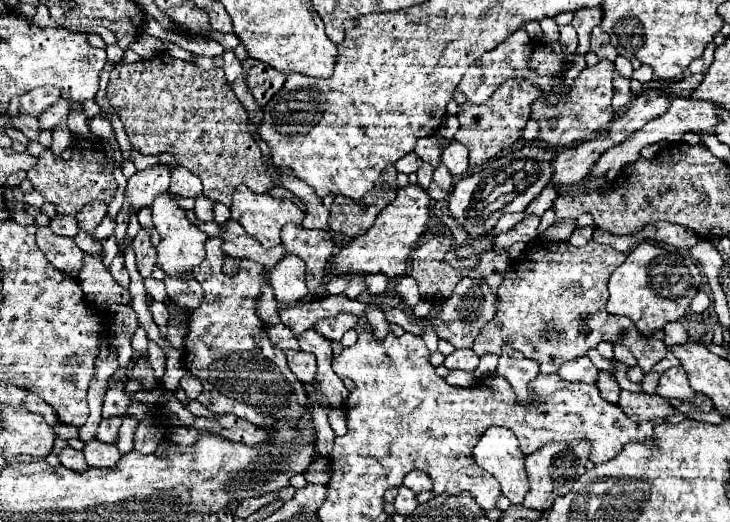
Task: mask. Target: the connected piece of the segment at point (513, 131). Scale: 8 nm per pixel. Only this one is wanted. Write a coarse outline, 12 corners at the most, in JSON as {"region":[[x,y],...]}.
{"region":[[507,79],[487,103],[465,101],[455,141],[483,165],[523,137],[543,91]]}

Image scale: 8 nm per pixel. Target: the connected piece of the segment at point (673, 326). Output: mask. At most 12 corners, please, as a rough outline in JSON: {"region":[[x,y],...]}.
{"region":[[679,321],[667,323],[665,343],[669,347],[687,343],[687,331]]}

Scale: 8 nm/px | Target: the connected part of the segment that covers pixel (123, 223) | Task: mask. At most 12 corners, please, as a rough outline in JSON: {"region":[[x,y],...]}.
{"region":[[163,165],[139,171],[127,181],[115,237],[127,233],[129,215],[151,207],[169,191]]}

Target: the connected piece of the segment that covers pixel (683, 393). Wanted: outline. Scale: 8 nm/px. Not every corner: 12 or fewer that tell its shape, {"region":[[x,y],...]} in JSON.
{"region":[[683,367],[667,369],[657,383],[665,399],[693,399]]}

